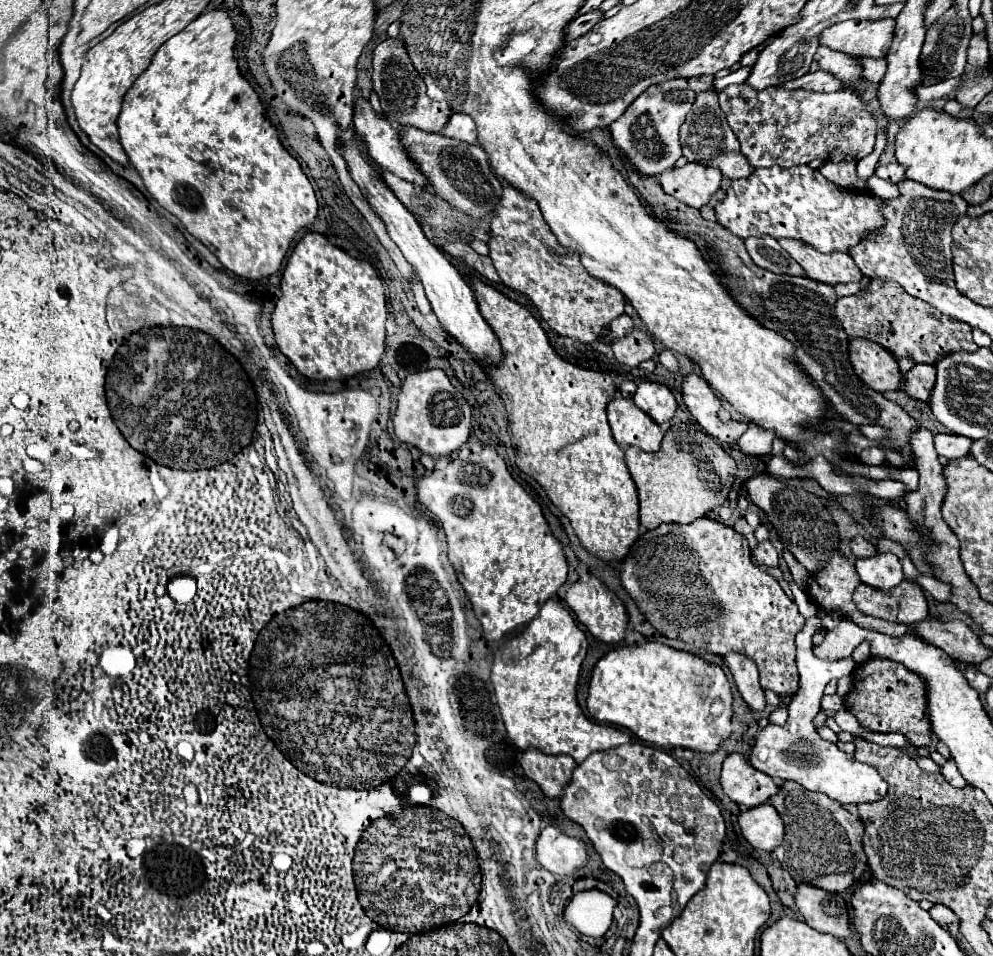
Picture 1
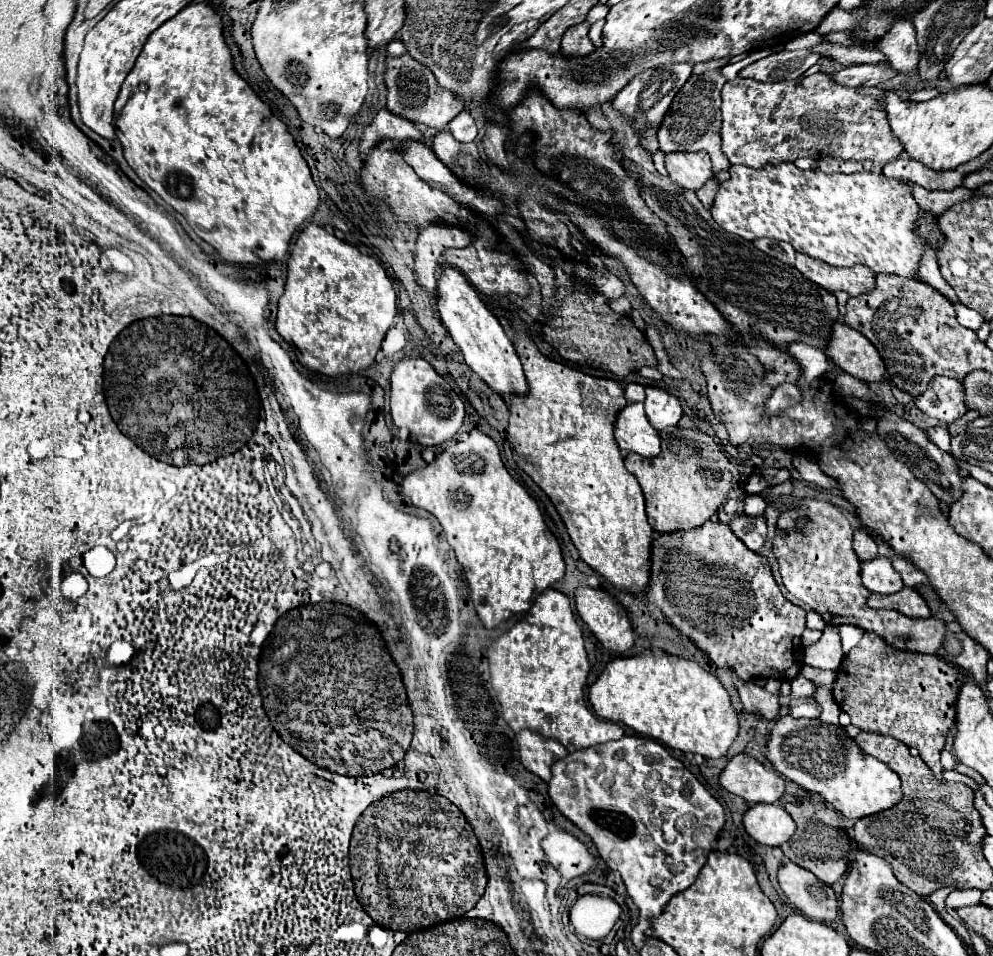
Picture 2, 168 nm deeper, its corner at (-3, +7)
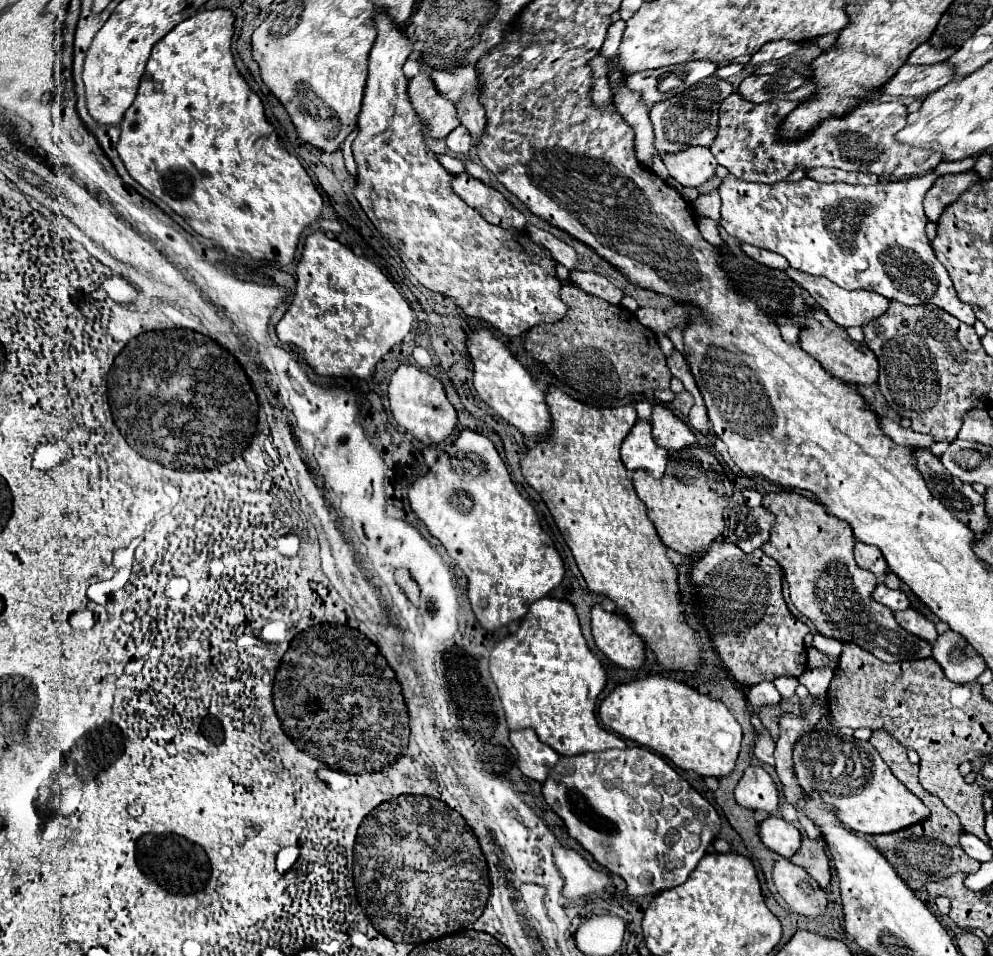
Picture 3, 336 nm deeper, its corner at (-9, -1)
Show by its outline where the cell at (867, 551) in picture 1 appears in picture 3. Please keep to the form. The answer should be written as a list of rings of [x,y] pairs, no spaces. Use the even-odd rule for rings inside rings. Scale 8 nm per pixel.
[[[858,541],[858,543],[854,545],[854,557],[856,557],[856,563],[858,563],[862,569],[872,571],[876,577],[882,575],[882,573],[888,569],[884,555],[882,555],[880,549],[874,547],[874,545],[866,545],[866,543],[860,543],[860,541]]]

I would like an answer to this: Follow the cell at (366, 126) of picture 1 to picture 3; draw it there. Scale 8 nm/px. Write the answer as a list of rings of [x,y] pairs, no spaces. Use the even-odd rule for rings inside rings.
[[[458,173],[452,177],[452,191],[460,195],[472,209],[482,213],[488,223],[498,225],[502,229],[524,229],[526,219],[524,215],[506,201],[502,193],[496,189],[480,183],[478,179],[472,179],[468,173]]]

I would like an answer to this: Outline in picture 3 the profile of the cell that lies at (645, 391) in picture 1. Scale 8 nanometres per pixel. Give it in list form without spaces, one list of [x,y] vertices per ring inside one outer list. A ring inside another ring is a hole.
[[[656,403],[652,411],[652,437],[656,445],[668,451],[678,451],[686,445],[696,443],[696,435],[692,433],[692,429],[662,403]]]

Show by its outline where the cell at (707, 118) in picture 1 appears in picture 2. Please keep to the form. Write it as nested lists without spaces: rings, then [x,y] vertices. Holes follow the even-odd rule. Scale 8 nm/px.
[[[708,71],[704,75],[692,75],[682,91],[674,97],[674,103],[670,105],[670,111],[666,113],[666,119],[662,119],[662,127],[658,129],[658,143],[664,153],[674,151],[706,151],[712,159],[712,171],[720,173],[730,167],[726,155],[720,149],[720,127],[722,127],[722,115],[720,113],[720,91],[728,79],[718,71]]]

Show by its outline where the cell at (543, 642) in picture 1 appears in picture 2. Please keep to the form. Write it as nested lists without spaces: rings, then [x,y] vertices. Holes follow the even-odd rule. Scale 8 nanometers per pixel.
[[[554,589],[542,591],[526,617],[490,645],[488,663],[504,721],[516,733],[530,729],[548,739],[556,739],[568,751],[624,737],[620,725],[598,719],[586,707],[582,687],[590,673],[590,661],[584,649],[582,629],[564,593]]]

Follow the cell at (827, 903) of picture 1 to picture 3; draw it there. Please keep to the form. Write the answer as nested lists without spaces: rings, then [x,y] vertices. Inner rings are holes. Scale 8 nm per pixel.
[[[786,857],[774,863],[774,883],[790,909],[804,917],[818,917],[828,909],[828,897],[824,889],[820,889],[802,867],[794,865]]]

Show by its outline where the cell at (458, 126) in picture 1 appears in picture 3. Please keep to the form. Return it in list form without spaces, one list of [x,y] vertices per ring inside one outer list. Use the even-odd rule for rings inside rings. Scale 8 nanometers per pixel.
[[[458,125],[458,127],[446,137],[446,145],[448,145],[454,153],[458,153],[458,155],[466,155],[468,149],[470,149],[470,145],[472,145],[472,137],[470,137],[470,133],[468,133],[468,129],[466,129],[464,125]]]

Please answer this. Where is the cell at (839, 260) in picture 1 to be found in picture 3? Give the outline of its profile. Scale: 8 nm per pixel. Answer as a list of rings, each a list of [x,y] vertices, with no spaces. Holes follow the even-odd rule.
[[[788,267],[786,273],[788,273],[792,279],[796,279],[796,283],[800,283],[800,285],[816,299],[816,303],[818,303],[822,309],[826,309],[826,313],[830,315],[830,319],[836,321],[836,323],[842,325],[842,327],[850,327],[850,325],[862,327],[864,323],[868,323],[868,321],[876,319],[880,313],[884,313],[884,311],[888,309],[888,303],[890,303],[890,301],[888,301],[884,295],[880,295],[880,293],[866,291],[866,289],[848,291],[848,289],[838,287],[836,283],[832,283],[832,281],[826,279],[826,277],[808,275],[808,273],[802,273],[802,271],[792,269],[792,267]]]

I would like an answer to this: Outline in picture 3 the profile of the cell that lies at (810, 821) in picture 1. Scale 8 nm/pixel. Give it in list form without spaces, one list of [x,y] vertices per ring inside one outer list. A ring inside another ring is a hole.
[[[804,835],[800,849],[792,855],[790,861],[800,865],[802,869],[806,869],[806,873],[812,879],[816,879],[816,883],[824,889],[832,881],[832,871],[830,871],[830,859],[828,859],[822,843],[824,843],[822,835],[818,839],[810,839]]]

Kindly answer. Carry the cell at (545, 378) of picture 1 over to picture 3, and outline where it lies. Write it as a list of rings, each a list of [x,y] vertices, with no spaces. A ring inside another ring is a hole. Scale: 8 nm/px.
[[[550,385],[546,391],[546,405],[552,417],[550,435],[530,443],[520,459],[524,479],[540,493],[548,505],[564,541],[572,549],[576,565],[594,593],[606,593],[620,609],[628,613],[632,623],[638,623],[638,635],[656,653],[656,659],[666,669],[694,671],[700,661],[700,643],[694,631],[684,623],[678,591],[678,573],[674,563],[666,555],[666,547],[660,541],[652,521],[646,515],[646,505],[638,499],[628,471],[620,459],[620,445],[636,423],[636,411],[632,405],[596,409],[582,403],[558,387]]]

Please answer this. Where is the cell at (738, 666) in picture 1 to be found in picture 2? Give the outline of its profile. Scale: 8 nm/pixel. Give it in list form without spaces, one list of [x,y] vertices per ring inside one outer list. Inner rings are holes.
[[[740,681],[738,685],[738,693],[742,699],[742,705],[752,711],[762,715],[768,721],[774,721],[780,713],[780,701],[776,695],[768,693],[766,689],[750,683],[750,681]]]

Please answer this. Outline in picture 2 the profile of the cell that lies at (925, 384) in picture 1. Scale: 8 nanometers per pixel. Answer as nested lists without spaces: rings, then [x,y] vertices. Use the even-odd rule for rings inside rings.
[[[950,377],[932,379],[926,393],[922,393],[916,399],[916,403],[918,403],[916,407],[924,411],[928,417],[934,417],[946,423],[960,419],[968,411],[962,385]]]

